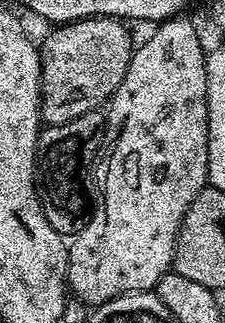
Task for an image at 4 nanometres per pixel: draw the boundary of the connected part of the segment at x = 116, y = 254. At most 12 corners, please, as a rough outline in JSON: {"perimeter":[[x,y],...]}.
{"perimeter":[[198,29],[133,50],[90,221],[87,307],[153,290],[208,185]]}

